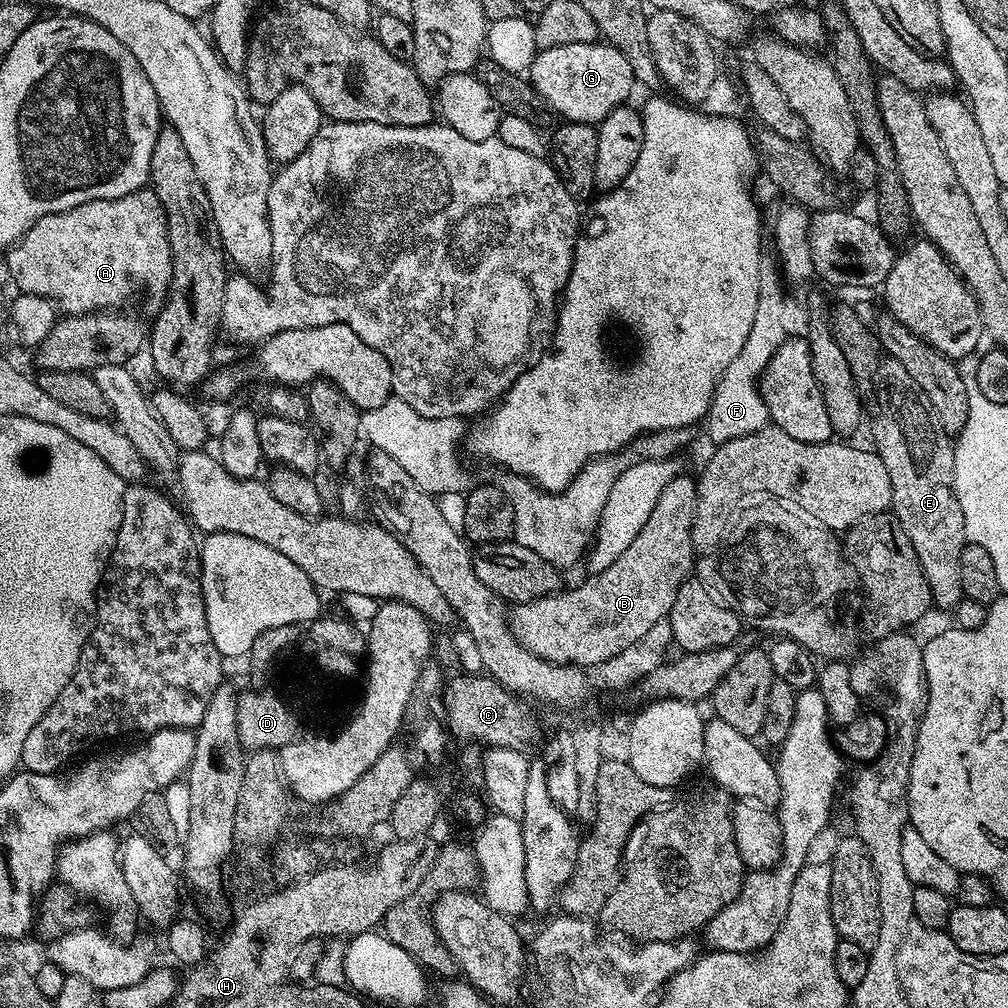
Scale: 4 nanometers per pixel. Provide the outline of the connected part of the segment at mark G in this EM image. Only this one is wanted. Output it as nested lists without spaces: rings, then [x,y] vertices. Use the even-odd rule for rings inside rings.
[[[607,42],[540,48],[530,69],[530,83],[543,103],[545,100],[558,115],[564,116],[560,118],[593,126],[599,125],[610,110],[621,107],[634,87],[630,62]]]

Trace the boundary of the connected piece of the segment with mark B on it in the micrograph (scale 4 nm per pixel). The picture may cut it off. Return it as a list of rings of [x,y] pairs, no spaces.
[[[687,474],[676,476],[670,482],[666,482],[666,486],[662,490],[662,494],[658,498],[658,502],[654,506],[654,510],[650,510],[650,518],[646,522],[646,526],[642,526],[642,530],[634,538],[634,542],[630,542],[630,546],[626,546],[626,550],[622,550],[622,554],[618,554],[618,558],[610,566],[606,566],[606,570],[589,575],[585,584],[580,584],[577,588],[561,590],[553,592],[550,596],[543,596],[537,600],[531,600],[525,604],[515,605],[507,613],[508,628],[516,641],[522,646],[526,646],[526,650],[530,650],[530,654],[534,654],[538,658],[542,658],[551,664],[570,664],[573,666],[587,666],[600,662],[605,662],[608,658],[621,654],[622,650],[627,647],[634,646],[655,626],[656,623],[667,617],[668,611],[674,606],[674,598],[678,598],[678,590],[684,585],[684,581],[689,579],[694,572],[694,549],[692,546],[692,516],[696,513],[696,480],[688,477]]]

